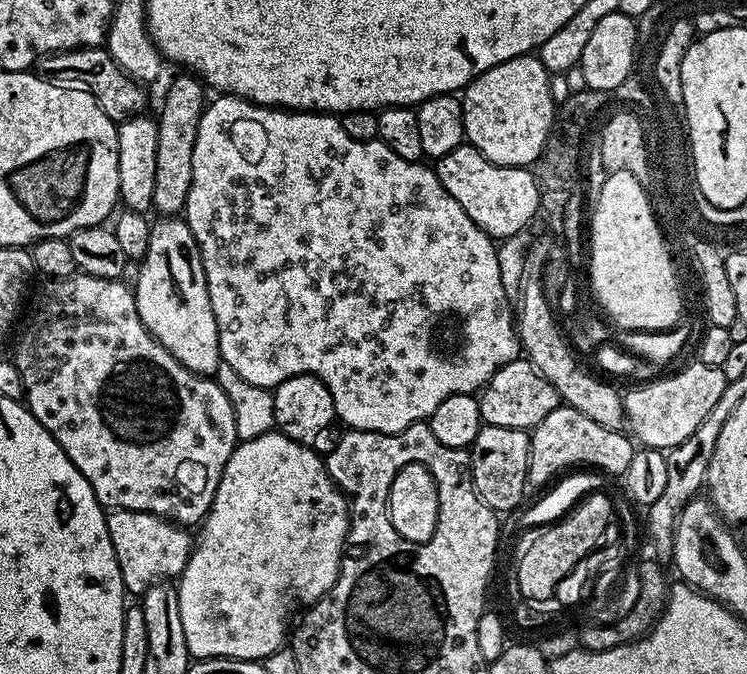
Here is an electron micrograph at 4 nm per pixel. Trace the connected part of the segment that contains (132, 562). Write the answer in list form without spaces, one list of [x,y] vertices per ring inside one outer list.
[[[113,508],[107,517],[110,542],[114,542],[114,554],[118,558],[118,570],[122,570],[125,593],[142,594],[151,584],[168,582],[184,573],[194,547],[193,537],[188,537],[187,527],[149,512],[125,508]]]

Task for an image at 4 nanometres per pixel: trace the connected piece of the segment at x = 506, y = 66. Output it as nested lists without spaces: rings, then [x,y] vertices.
[[[529,54],[510,58],[510,62],[502,62],[471,80],[462,92],[467,143],[474,145],[487,160],[498,166],[528,168],[535,165],[552,132],[552,125],[556,123],[558,111],[558,102],[550,94],[549,75],[539,55]]]

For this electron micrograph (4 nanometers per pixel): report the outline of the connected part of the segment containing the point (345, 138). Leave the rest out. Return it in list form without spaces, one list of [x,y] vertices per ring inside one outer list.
[[[220,94],[217,100],[205,107],[202,118],[198,122],[198,138],[194,138],[194,178],[190,178],[190,194],[184,203],[183,219],[187,220],[190,230],[194,234],[194,242],[198,242],[198,250],[202,254],[202,266],[206,274],[206,286],[210,290],[210,306],[214,310],[214,322],[218,322],[218,346],[220,347],[220,358],[223,363],[230,365],[246,382],[254,382],[254,386],[275,389],[286,378],[295,376],[317,376],[324,383],[326,390],[334,398],[334,410],[336,420],[348,425],[349,429],[358,432],[381,432],[382,434],[394,434],[406,430],[411,424],[427,421],[428,417],[446,402],[454,394],[476,394],[488,383],[490,377],[504,364],[517,359],[521,355],[520,337],[518,335],[518,324],[514,319],[514,304],[509,294],[503,289],[502,277],[499,274],[499,262],[497,245],[493,237],[486,235],[478,225],[450,198],[448,191],[442,186],[440,179],[436,177],[435,167],[424,165],[424,162],[413,162],[406,158],[398,158],[390,146],[386,146],[375,138],[368,141],[358,141],[350,138],[343,129],[343,122],[335,115],[326,112],[298,112],[286,108],[267,108],[261,104],[255,104],[249,100],[243,100],[241,96],[230,96]]]

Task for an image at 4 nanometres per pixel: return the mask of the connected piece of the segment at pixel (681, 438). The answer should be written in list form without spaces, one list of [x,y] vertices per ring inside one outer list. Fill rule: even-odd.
[[[693,362],[689,368],[684,368],[673,376],[664,376],[661,380],[640,384],[637,388],[623,393],[627,431],[634,437],[637,445],[661,450],[676,448],[690,438],[698,430],[698,426],[702,426],[727,385],[728,380],[724,376],[723,368],[706,366],[699,362]]]

